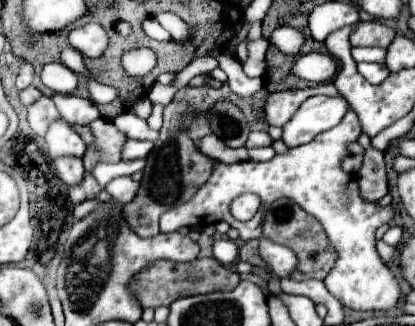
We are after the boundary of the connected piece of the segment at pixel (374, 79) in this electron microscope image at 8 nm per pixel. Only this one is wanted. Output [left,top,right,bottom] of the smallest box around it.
[358,63,390,83]

